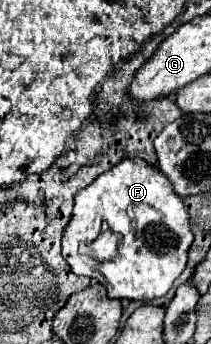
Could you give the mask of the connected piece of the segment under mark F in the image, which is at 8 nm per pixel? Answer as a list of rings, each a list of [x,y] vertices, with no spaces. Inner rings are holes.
[[[124,158],[122,162],[118,162],[108,172],[100,174],[92,184],[88,184],[84,190],[80,190],[76,194],[72,218],[62,234],[62,256],[70,264],[74,274],[88,276],[88,278],[104,284],[110,298],[120,298],[120,300],[128,298],[128,300],[150,302],[154,298],[164,296],[170,290],[172,282],[182,274],[182,270],[186,266],[186,258],[188,258],[186,254],[188,254],[192,240],[194,240],[194,236],[190,232],[188,212],[184,210],[182,198],[174,194],[170,180],[156,166],[150,166],[140,158]],[[102,220],[108,220],[110,230],[114,230],[122,236],[118,256],[108,262],[96,262],[88,256],[78,254],[80,242],[90,242],[98,236]]]

